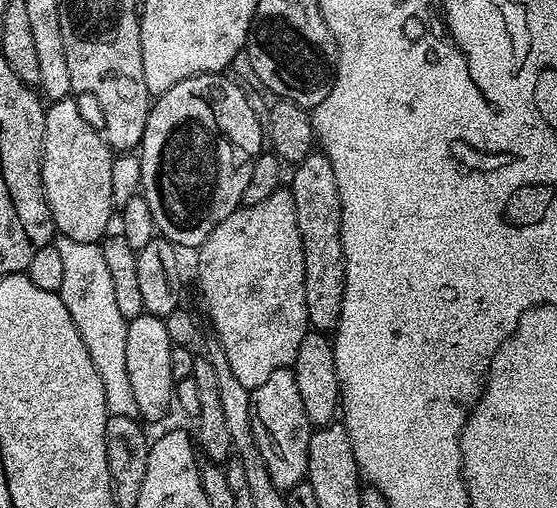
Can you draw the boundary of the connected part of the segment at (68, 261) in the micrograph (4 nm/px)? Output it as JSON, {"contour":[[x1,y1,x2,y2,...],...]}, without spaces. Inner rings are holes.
{"contour":[[58,234,51,246,59,249,59,257,63,257,63,285,59,294,63,305,67,305,67,313,71,313,71,321,75,321,75,329,79,329,79,337,83,337,83,345,87,345,87,354,91,357,91,365,95,365,95,373,99,373,99,381,103,381,105,410,109,415,137,419,135,393,131,393,131,381,127,378,127,320,119,313,115,284,111,281,101,244,71,241,71,237]]}

